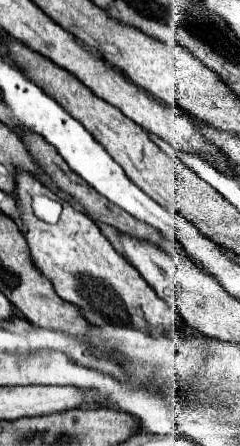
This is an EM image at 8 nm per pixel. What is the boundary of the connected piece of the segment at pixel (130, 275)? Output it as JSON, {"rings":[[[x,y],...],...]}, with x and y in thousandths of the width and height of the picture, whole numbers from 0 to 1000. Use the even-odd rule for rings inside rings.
{"rings":[[[67,381],[67,462],[83,471],[83,493],[108,511],[100,534],[125,556],[125,578],[142,596],[217,632],[233,659],[333,695],[367,704],[375,717],[450,722],[475,731],[525,731],[525,735],[692,735],[725,753],[767,749],[767,726],[750,722],[750,704],[717,695],[675,668],[642,659],[642,650],[608,637],[608,628],[583,619],[583,610],[517,578],[500,574],[475,552],[442,538],[442,529],[417,520],[400,498],[308,471],[292,453],[258,448],[217,422],[200,422],[183,408],[167,408],[133,390],[100,390],[100,381]],[[150,435],[208,439],[258,457],[258,484],[233,502],[192,502],[158,493],[133,475],[133,444]],[[558,686],[592,686],[600,709],[558,704]]]}

